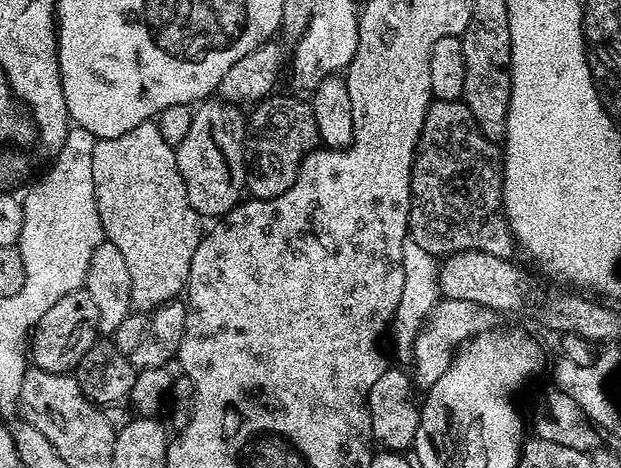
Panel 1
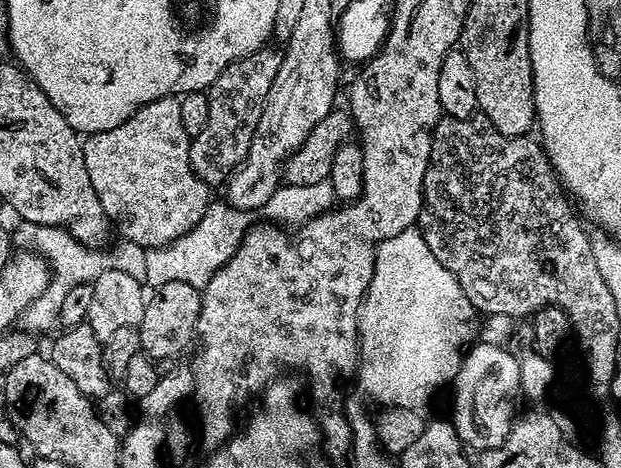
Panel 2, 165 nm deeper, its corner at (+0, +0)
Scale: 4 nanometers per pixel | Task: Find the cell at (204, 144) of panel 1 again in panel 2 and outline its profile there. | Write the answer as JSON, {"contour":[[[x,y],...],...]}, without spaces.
{"contour":[[[265,46],[238,58],[206,89],[210,118],[206,118],[202,134],[191,137],[190,162],[192,169],[210,186],[223,185],[248,157],[252,135],[262,118],[264,96],[270,94],[274,74],[278,74],[278,66],[282,66],[281,49],[272,47]]]}

